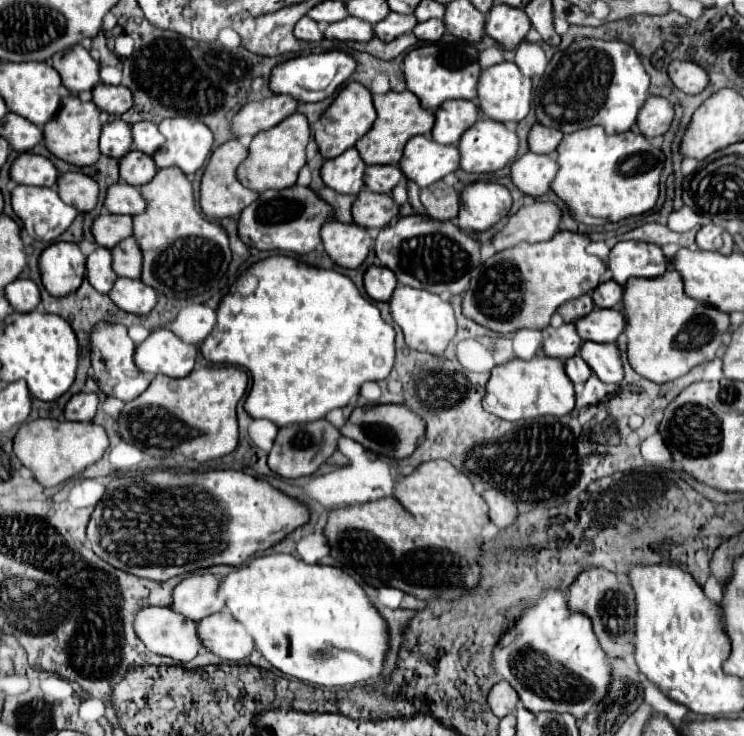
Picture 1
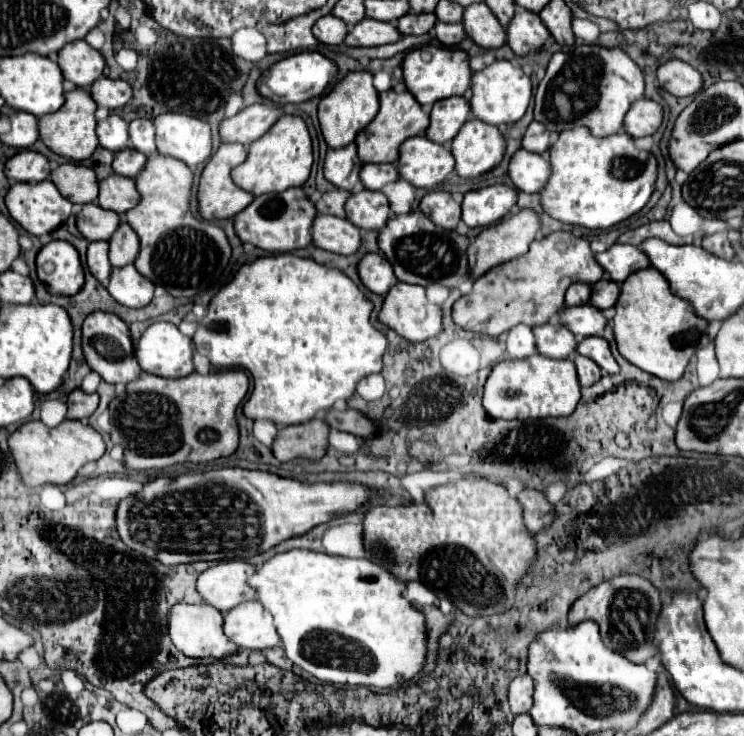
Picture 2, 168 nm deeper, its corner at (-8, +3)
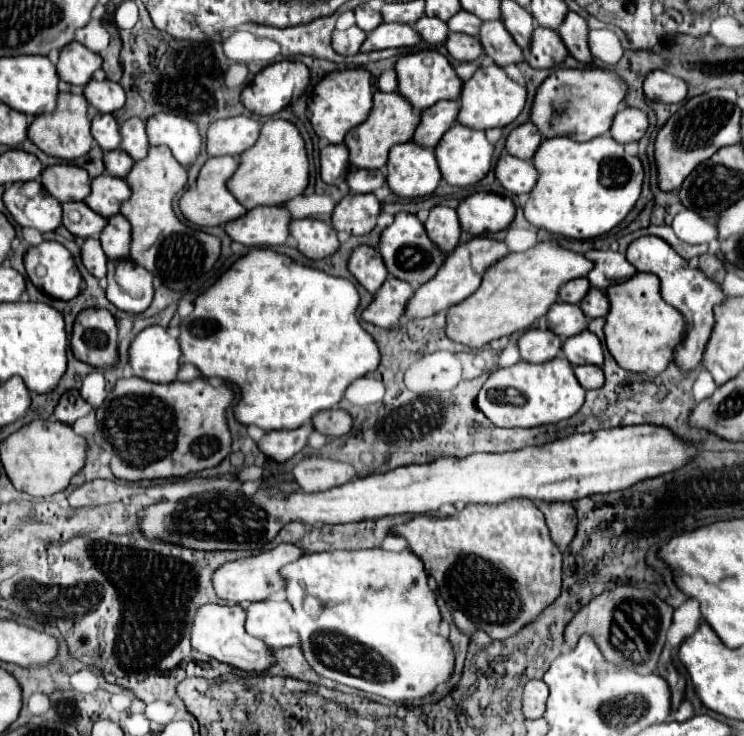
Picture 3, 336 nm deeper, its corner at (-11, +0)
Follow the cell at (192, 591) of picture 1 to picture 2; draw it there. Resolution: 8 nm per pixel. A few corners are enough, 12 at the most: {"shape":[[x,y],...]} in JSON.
{"shape":[[220,562],[196,588],[220,612],[256,598],[248,578],[256,566]]}

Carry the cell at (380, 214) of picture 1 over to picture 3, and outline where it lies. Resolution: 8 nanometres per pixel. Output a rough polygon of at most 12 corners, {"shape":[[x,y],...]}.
{"shape":[[345,195],[331,225],[351,235],[375,229],[383,203]]}

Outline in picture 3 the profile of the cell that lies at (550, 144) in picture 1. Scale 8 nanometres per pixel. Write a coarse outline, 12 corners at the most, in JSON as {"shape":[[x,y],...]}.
{"shape":[[527,121],[509,133],[505,147],[533,159],[543,137]]}

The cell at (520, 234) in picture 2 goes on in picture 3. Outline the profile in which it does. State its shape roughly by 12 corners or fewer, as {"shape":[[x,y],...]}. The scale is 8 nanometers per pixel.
{"shape":[[473,237],[415,291],[407,317],[429,317],[467,299],[505,241]]}

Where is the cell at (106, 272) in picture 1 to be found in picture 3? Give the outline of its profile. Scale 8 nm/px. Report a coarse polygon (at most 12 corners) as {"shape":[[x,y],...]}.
{"shape":[[85,239],[81,259],[97,279],[107,275],[99,239]]}

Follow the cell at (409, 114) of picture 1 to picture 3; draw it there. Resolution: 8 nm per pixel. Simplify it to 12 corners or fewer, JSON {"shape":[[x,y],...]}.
{"shape":[[399,93],[373,95],[347,133],[351,165],[383,169],[413,139],[421,115]]}

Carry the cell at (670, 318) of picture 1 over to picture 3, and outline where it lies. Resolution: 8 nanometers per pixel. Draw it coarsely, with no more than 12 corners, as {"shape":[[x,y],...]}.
{"shape":[[653,273],[607,287],[605,343],[619,367],[663,373],[683,315]]}

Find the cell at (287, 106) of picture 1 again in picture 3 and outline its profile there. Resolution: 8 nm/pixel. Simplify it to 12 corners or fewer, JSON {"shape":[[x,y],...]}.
{"shape":[[255,117],[215,121],[207,131],[211,157],[233,155],[259,139]]}

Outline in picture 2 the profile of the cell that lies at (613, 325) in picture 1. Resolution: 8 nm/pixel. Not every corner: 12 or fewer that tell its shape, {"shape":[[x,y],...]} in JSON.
{"shape":[[564,306],[560,324],[576,336],[600,336],[608,320],[598,308]]}

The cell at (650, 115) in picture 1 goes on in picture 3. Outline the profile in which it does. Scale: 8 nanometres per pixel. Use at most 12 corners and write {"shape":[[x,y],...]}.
{"shape":[[625,107],[613,119],[611,137],[639,141],[649,129],[647,113]]}

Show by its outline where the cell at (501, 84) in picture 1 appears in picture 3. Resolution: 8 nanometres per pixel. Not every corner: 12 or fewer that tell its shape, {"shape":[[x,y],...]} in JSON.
{"shape":[[503,67],[463,83],[459,123],[485,131],[515,121],[527,89]]}

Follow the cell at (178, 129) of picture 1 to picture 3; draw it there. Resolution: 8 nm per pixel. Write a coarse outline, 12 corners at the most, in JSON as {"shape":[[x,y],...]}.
{"shape":[[187,117],[147,119],[151,145],[167,145],[183,167],[201,153],[199,127]]}

